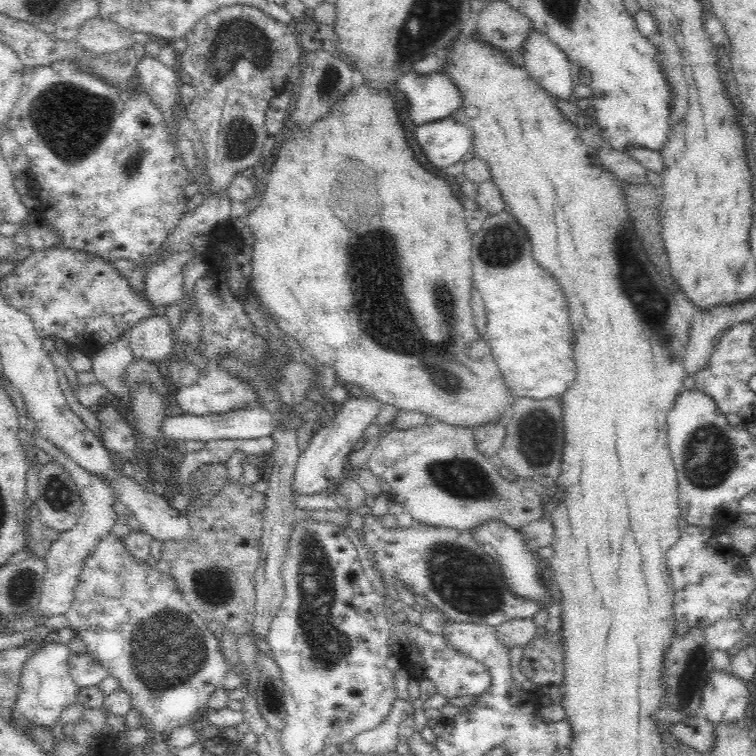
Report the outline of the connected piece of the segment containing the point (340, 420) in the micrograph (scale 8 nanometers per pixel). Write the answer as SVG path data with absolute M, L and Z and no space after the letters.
M365 393L362 397L348 396L346 400L340 404L341 408L335 408L335 415L324 426L318 425L313 432L313 437L309 440L308 447L300 453L295 468L294 482L292 485L293 495L295 492L302 496L322 493L326 488L336 488L339 482L345 477L347 466L344 460L352 452L354 444L361 444L361 438L364 430L376 420L382 404L372 395Z

